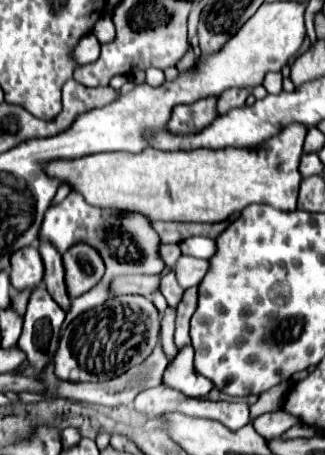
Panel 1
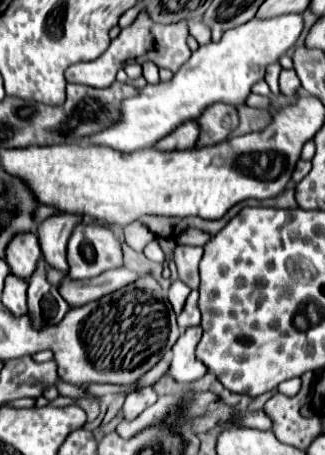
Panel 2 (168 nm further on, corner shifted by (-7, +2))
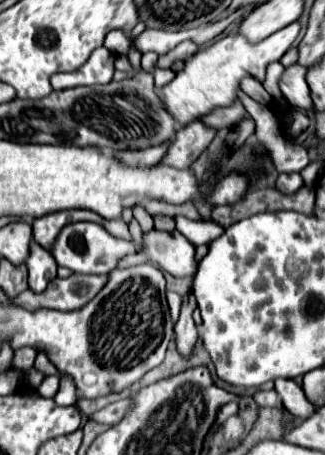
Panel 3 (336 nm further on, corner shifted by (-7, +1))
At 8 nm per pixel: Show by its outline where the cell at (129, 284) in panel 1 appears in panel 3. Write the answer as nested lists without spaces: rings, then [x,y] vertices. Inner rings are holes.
[[[71,275],[67,279],[53,279],[47,287],[47,293],[35,295],[27,289],[13,303],[23,305],[25,309],[57,309],[57,311],[75,311],[87,305],[107,283],[107,275]]]

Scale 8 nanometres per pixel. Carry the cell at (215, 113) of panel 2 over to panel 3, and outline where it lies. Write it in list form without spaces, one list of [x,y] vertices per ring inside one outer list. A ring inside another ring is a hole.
[[[195,119],[191,125],[177,131],[175,141],[171,143],[171,153],[167,153],[163,161],[167,161],[167,165],[187,167],[209,147],[215,135],[217,129],[207,127],[201,119]]]

